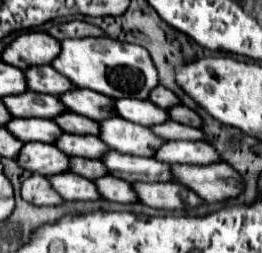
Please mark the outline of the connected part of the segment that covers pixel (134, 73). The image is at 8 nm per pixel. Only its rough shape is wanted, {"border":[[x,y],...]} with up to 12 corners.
{"border":[[62,40],[52,66],[74,86],[148,100],[158,72],[138,44]]}

